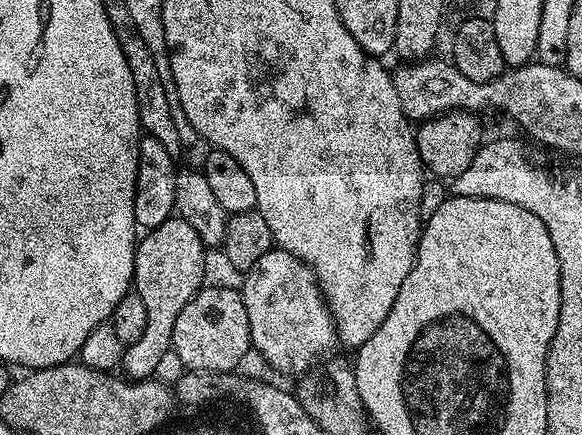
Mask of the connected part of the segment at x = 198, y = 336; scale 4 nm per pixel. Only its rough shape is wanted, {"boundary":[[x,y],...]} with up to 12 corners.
{"boundary":[[205,286],[173,341],[186,371],[231,372],[251,349],[238,289]]}

